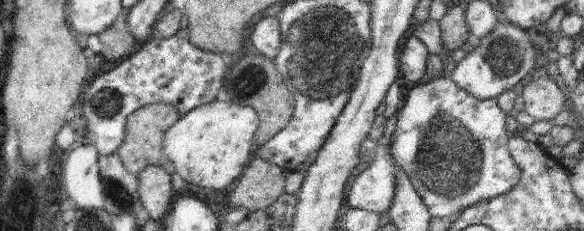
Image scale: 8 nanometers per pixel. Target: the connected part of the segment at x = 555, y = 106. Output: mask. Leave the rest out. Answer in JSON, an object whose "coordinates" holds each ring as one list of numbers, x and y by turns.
{"coordinates":[[538,72,538,76,530,81,522,96,522,111,526,111,535,121,553,120,558,113,568,108,565,89,546,73]]}

